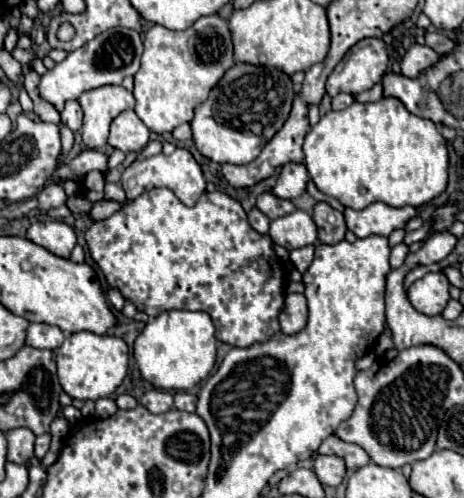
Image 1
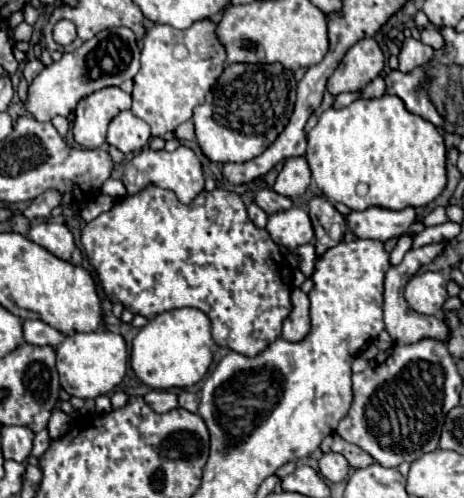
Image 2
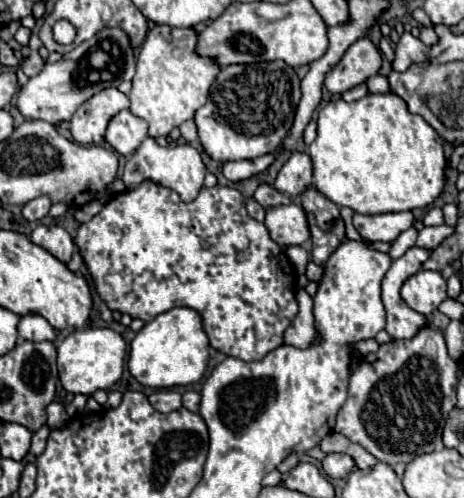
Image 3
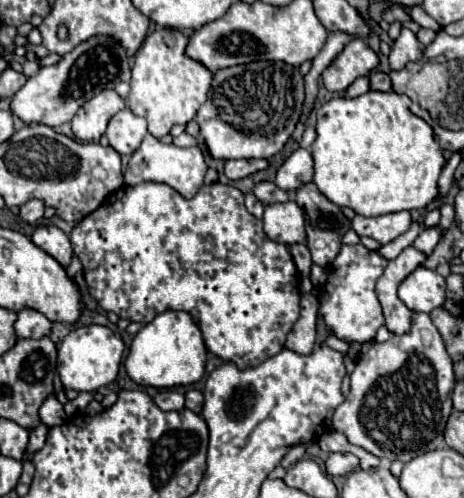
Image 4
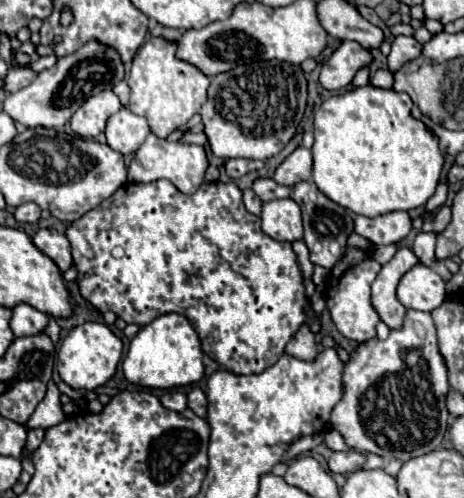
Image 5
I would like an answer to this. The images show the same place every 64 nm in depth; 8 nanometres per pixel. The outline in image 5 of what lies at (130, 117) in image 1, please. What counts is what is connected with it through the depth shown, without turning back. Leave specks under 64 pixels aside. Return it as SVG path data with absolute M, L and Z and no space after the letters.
M128 108L112 114L106 122L106 142L120 154L132 154L150 134L150 126L142 116L132 114Z

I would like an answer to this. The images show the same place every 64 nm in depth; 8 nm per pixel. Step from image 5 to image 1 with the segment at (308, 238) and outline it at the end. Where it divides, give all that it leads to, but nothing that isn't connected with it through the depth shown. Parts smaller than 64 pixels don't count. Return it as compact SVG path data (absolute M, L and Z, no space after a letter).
M316 202L312 214L318 226L318 242L320 244L338 244L344 240L346 222L342 212L334 210L328 202Z

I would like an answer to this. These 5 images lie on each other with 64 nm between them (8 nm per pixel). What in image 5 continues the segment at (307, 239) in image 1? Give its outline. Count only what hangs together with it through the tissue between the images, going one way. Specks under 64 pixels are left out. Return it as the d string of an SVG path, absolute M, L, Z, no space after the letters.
M292 198L270 200L262 204L262 230L274 240L302 240L300 232L300 206Z

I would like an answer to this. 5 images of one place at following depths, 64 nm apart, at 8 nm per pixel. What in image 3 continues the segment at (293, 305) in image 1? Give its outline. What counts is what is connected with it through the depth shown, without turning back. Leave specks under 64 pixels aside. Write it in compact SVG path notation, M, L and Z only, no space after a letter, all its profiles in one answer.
M298 290L296 294L300 312L296 320L290 324L290 328L284 332L284 344L290 344L294 348L308 348L312 340L316 338L316 328L314 328L314 300L306 290Z

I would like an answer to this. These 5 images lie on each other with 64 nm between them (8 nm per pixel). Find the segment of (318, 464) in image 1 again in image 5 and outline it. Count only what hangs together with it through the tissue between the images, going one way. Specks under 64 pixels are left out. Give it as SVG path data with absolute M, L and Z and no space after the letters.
M344 450L344 452L332 452L332 456L328 458L328 468L330 472L350 474L362 468L364 462L366 462L366 454L356 452L356 450Z

